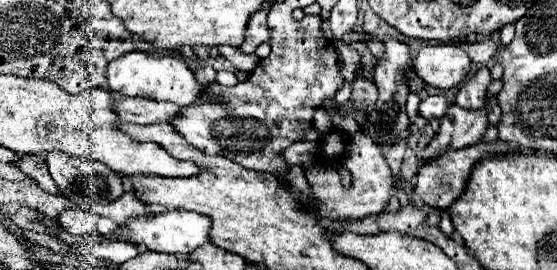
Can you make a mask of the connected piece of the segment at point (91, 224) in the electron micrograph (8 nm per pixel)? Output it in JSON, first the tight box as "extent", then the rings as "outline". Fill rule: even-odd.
{"extent":[57,208,99,234],"outline":[[[67,208],[57,216],[57,222],[61,228],[65,228],[71,234],[89,234],[97,230],[97,220],[99,216],[95,212],[89,210],[81,210],[81,208]]]}

